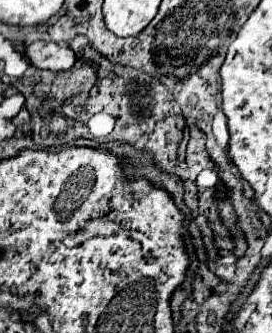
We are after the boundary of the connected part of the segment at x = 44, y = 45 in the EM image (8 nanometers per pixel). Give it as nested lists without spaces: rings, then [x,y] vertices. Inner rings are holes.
[[[35,41],[31,45],[25,45],[23,53],[29,59],[29,63],[37,69],[67,71],[75,65],[75,53],[69,47],[61,47],[57,43]]]

